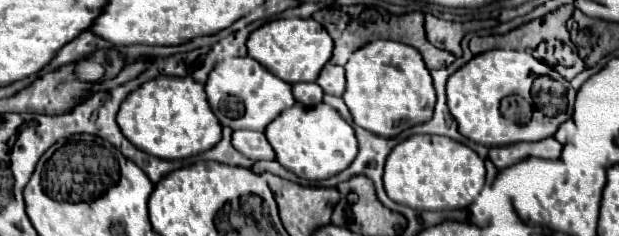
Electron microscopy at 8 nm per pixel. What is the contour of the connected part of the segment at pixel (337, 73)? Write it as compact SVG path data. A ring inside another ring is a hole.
M325 64L321 72L323 72L323 92L333 94L333 96L341 96L345 92L345 70L343 70L343 66Z

